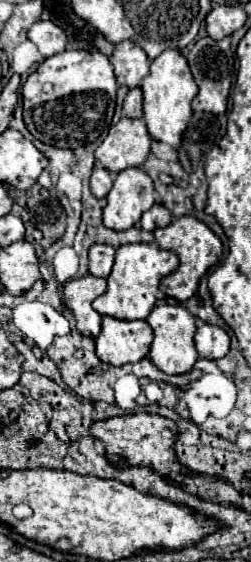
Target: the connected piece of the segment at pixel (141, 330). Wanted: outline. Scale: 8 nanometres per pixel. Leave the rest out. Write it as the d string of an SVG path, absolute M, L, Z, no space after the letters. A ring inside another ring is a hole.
M103 316L97 340L97 358L111 366L143 360L149 354L153 330L145 320L117 320Z

